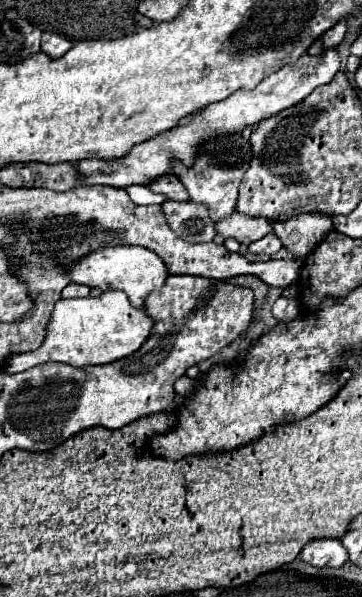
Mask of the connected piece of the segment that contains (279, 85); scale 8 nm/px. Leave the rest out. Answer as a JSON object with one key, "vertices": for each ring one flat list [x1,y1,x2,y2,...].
{"vertices":[[325,51,325,55,319,55,319,57,303,55,301,59,297,59,297,63,285,65,277,73,265,77,255,89,235,91,229,99,225,99,221,103,211,103,209,107,205,107,205,111,193,115,181,127,175,127,173,131,165,131,165,133,149,139,149,143,141,143,141,147,133,147,133,151,129,151,129,159,125,159,125,163,101,163,101,159,85,159,85,161,77,163,75,169,77,169,79,181,83,185,109,185,109,187,117,187,117,189,127,189,131,185,149,185,151,181,155,181,163,175,171,175,173,161,179,161,185,167,193,167,199,147,203,143,207,143,215,137,241,133,245,127,253,129,263,119,273,117,285,109,301,103,315,87,329,83,335,77,335,73,339,71,339,65,341,65,341,59,339,59,337,51]]}

